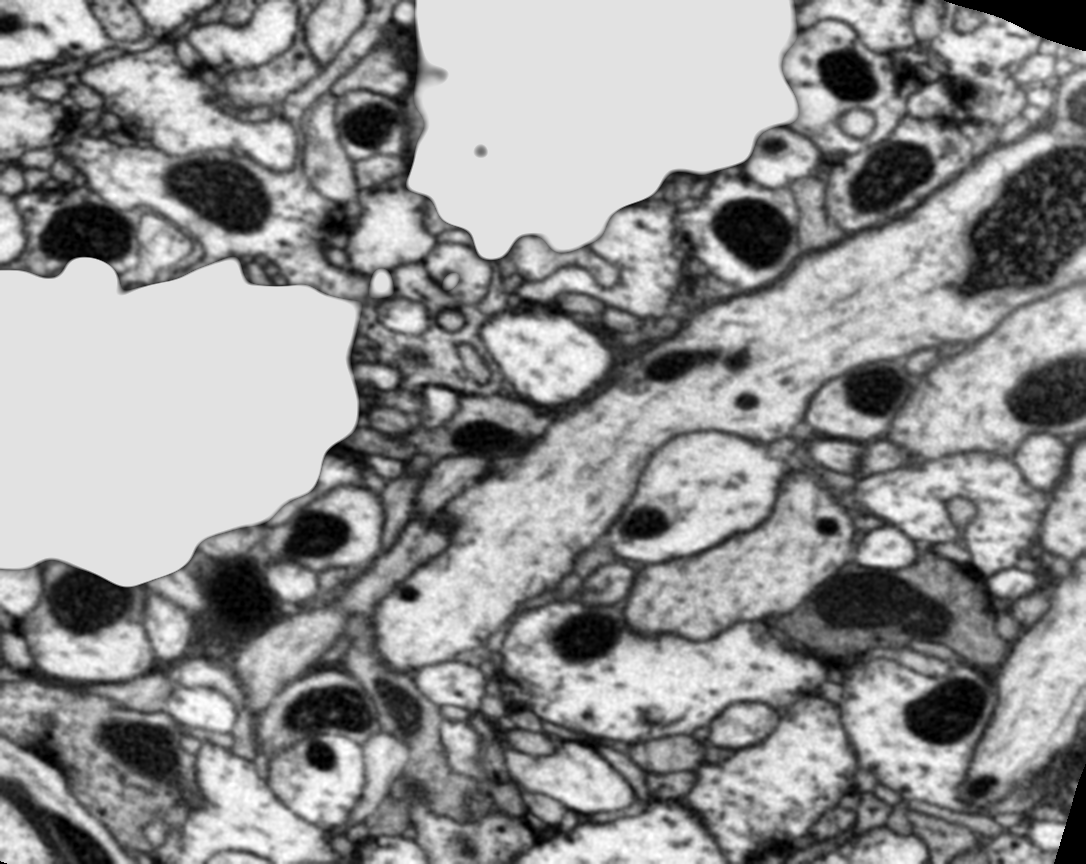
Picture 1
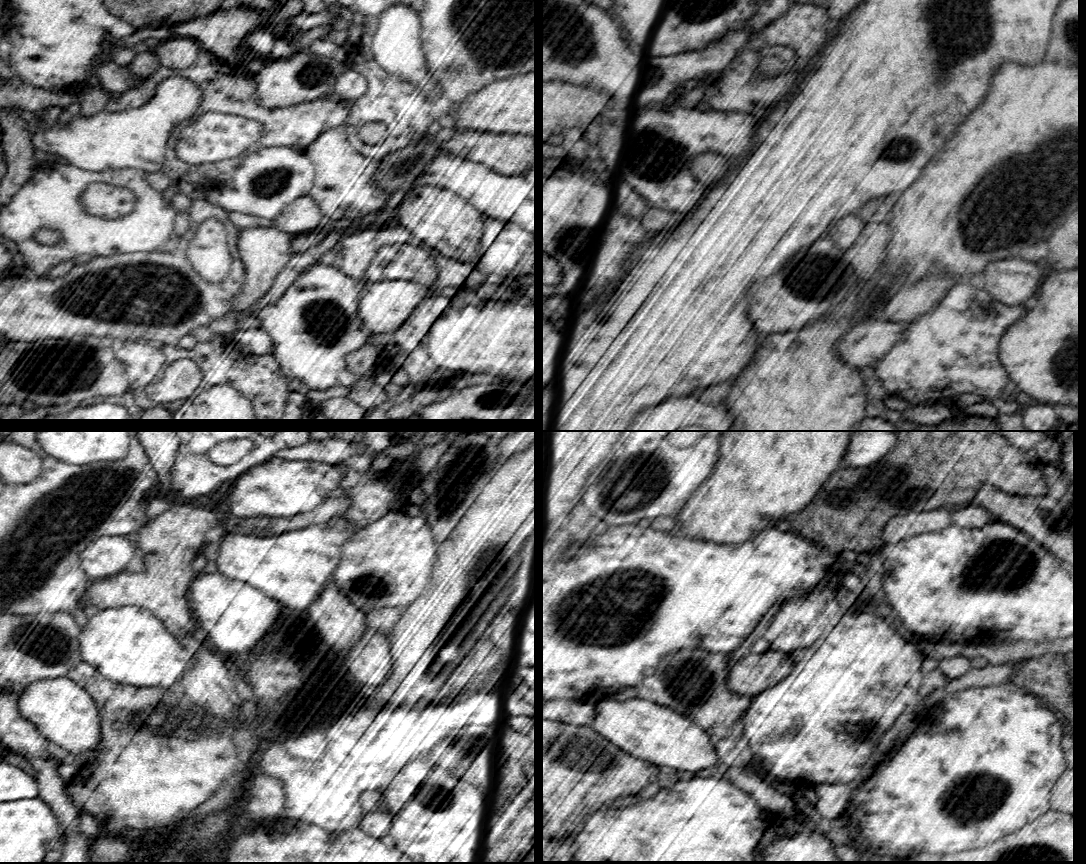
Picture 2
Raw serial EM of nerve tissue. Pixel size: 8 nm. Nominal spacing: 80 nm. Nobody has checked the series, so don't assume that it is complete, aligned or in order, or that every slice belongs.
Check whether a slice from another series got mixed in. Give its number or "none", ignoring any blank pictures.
none

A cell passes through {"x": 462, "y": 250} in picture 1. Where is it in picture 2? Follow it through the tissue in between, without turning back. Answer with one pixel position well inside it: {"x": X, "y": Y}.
{"x": 385, "y": 305}

